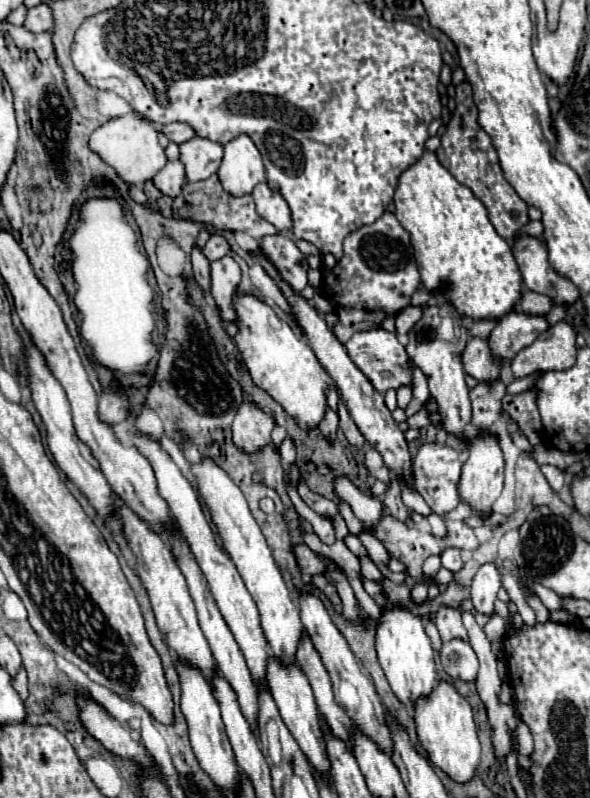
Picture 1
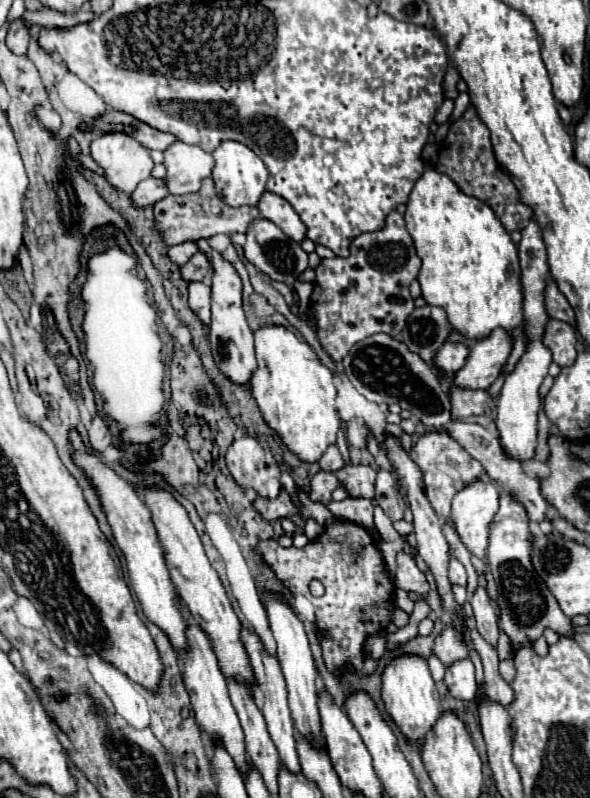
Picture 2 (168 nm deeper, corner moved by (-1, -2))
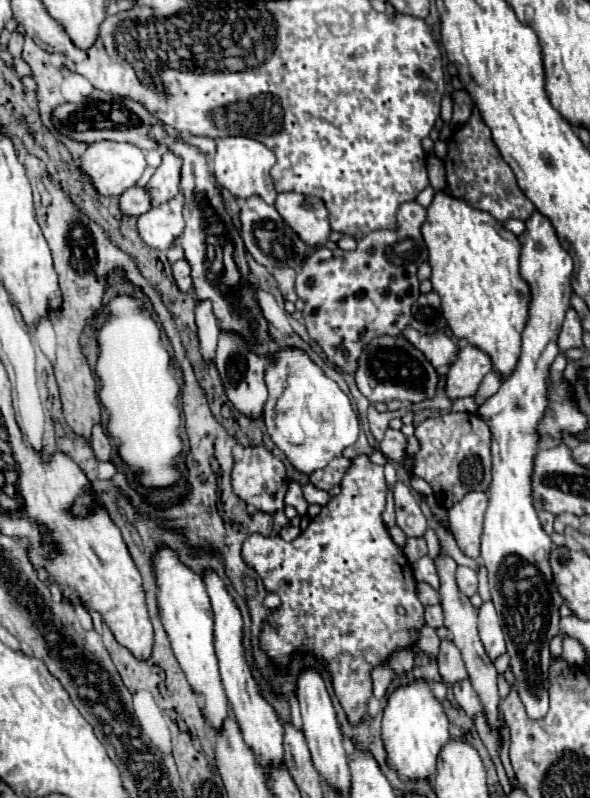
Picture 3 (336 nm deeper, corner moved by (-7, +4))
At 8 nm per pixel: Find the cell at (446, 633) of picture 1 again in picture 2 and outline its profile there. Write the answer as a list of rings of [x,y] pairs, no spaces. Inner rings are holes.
[[[445,626],[435,638],[433,654],[443,662],[443,666],[451,666],[469,656],[469,644],[461,638],[461,634],[455,628]]]

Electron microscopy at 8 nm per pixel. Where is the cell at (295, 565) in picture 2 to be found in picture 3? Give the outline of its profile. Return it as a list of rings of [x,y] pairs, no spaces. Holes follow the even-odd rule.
[[[357,456],[341,482],[341,494],[333,496],[295,540],[285,542],[279,536],[251,534],[243,544],[243,560],[261,576],[267,592],[281,598],[281,606],[267,616],[261,630],[259,642],[263,650],[279,666],[289,662],[293,650],[307,650],[319,656],[331,672],[335,696],[351,724],[359,724],[367,716],[371,670],[383,664],[397,648],[413,644],[409,630],[419,630],[423,624],[423,604],[415,592],[411,564],[409,560],[405,562],[403,550],[391,540],[381,520],[381,512],[385,510],[385,490],[387,482],[383,466],[369,462],[367,456]]]

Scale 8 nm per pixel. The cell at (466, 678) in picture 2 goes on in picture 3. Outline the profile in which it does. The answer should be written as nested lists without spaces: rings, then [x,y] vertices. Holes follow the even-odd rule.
[[[469,678],[459,680],[457,684],[453,684],[453,694],[455,694],[455,700],[459,702],[459,706],[461,706],[469,716],[475,716],[475,714],[481,710],[479,696],[477,696],[477,692],[473,690]]]

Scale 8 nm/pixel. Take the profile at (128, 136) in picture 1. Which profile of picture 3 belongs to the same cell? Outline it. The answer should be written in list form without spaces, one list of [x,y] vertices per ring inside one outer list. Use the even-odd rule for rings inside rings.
[[[101,140],[97,144],[91,144],[85,154],[81,156],[81,168],[91,176],[95,188],[105,194],[105,196],[119,196],[123,194],[127,188],[135,186],[137,180],[141,178],[141,174],[147,168],[145,162],[145,154],[141,148],[137,148],[135,144],[129,142],[111,142],[111,140]]]

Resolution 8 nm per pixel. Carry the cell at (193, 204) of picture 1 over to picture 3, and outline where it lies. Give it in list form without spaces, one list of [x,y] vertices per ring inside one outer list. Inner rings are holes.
[[[181,192],[173,198],[173,200],[167,200],[165,204],[159,204],[159,206],[153,206],[149,212],[141,214],[139,220],[137,220],[137,228],[139,228],[139,234],[141,238],[155,250],[167,250],[175,244],[177,236],[181,236],[183,228],[185,228],[185,222],[183,222],[183,196]]]

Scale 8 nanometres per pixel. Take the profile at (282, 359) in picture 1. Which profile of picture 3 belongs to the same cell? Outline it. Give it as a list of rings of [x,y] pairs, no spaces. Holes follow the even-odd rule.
[[[295,346],[277,350],[267,362],[265,382],[269,388],[269,398],[263,408],[267,432],[299,472],[311,474],[325,468],[347,446],[355,444],[359,422],[349,398],[305,350]]]

